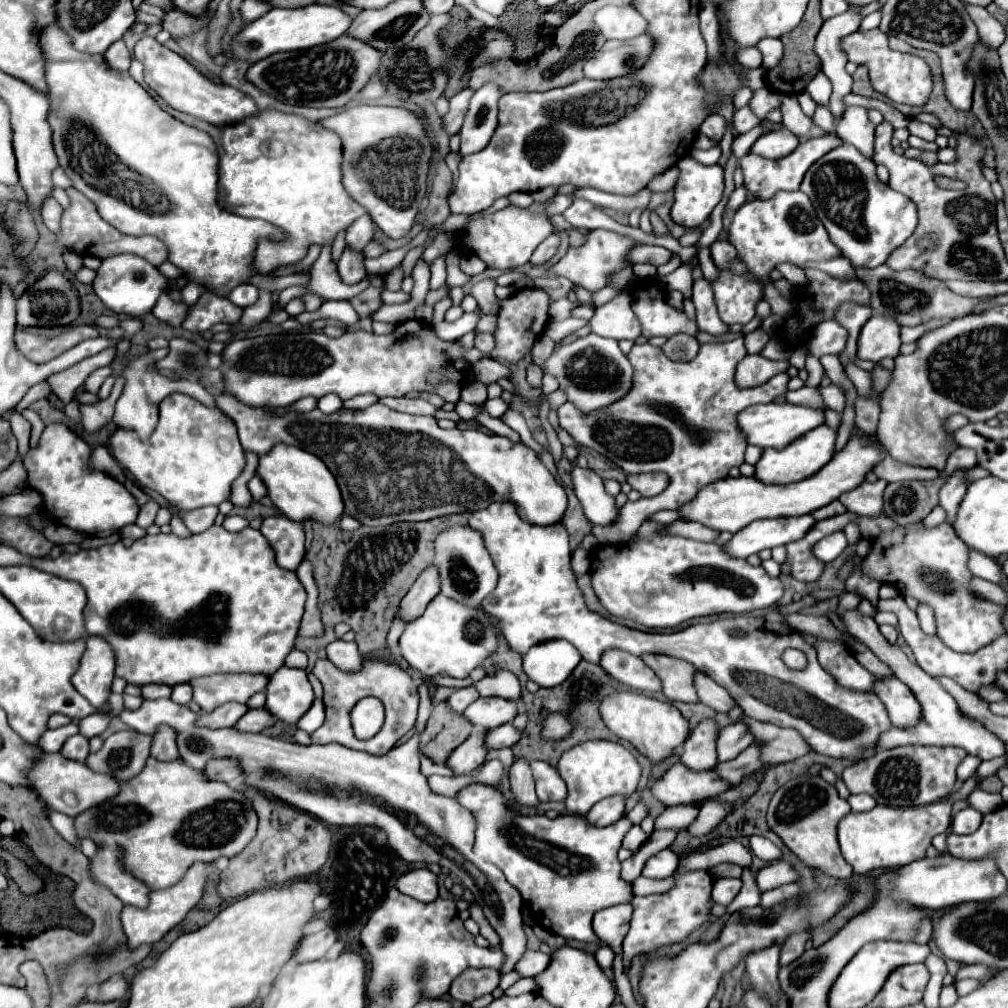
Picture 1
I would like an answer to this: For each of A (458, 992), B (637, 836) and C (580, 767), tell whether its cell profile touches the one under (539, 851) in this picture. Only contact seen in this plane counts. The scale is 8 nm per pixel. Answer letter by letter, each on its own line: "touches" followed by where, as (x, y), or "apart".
A: apart
B: touches (625, 835)
C: touches (574, 814)

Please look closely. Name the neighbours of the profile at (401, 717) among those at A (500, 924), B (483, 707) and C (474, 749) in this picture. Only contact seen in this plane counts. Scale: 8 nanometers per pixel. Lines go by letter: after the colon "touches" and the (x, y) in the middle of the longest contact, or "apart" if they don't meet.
A: touches (353, 749)
B: apart
C: apart

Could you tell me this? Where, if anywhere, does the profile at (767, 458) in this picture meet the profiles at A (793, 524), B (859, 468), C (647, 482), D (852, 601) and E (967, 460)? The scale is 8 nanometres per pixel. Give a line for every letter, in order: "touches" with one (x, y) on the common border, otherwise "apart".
A: apart
B: touches (794, 481)
C: apart
D: apart
E: apart

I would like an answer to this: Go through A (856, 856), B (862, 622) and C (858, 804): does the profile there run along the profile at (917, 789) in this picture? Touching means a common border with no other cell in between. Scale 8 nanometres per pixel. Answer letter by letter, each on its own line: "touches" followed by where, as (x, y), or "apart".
A: touches (914, 805)
B: touches (925, 745)
C: touches (866, 794)

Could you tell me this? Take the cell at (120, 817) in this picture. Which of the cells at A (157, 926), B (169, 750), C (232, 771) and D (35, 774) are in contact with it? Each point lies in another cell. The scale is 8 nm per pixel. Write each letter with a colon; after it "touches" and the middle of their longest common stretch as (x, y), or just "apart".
A: touches (182, 877)
B: touches (164, 761)
C: touches (214, 779)
D: touches (100, 803)

